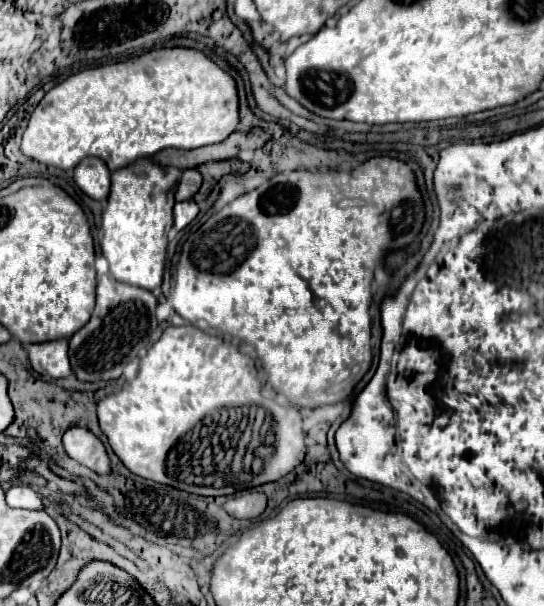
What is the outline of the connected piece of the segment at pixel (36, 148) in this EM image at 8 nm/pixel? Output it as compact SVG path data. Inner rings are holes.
M168 48L142 54L128 62L88 68L54 86L34 108L20 150L24 156L60 170L72 170L84 158L94 156L104 160L110 172L116 172L166 148L192 150L218 144L236 130L236 124L238 94L234 80L198 50Z

